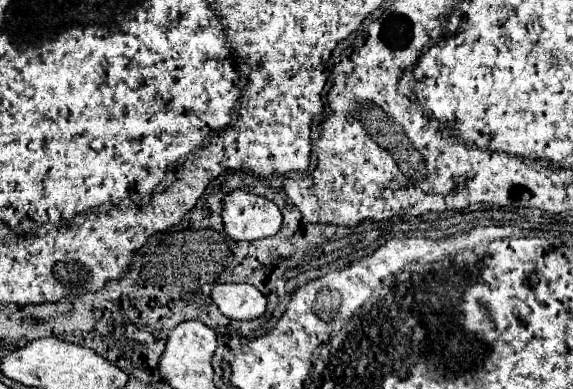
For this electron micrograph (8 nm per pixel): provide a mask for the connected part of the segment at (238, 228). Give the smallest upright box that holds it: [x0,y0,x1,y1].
[222,190,280,240]

